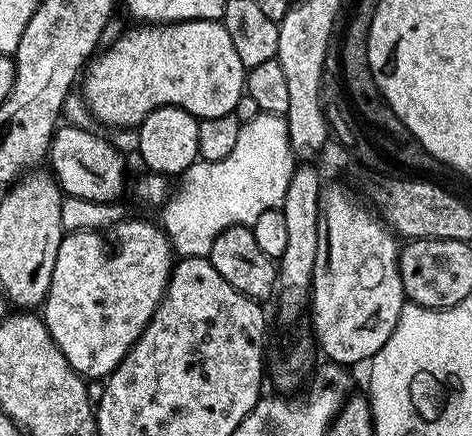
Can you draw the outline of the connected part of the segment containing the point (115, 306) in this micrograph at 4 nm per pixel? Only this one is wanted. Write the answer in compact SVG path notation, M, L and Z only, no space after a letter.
M122 220L102 231L66 233L59 244L59 256L55 256L55 272L51 272L51 284L43 303L45 327L59 352L67 358L67 364L71 364L74 372L86 380L108 378L125 359L165 295L175 265L175 251L160 225L129 221Z

